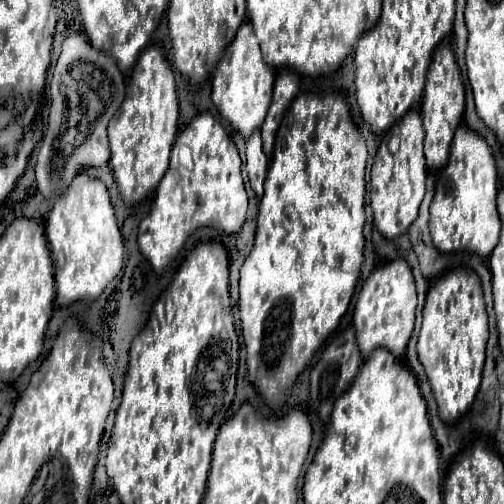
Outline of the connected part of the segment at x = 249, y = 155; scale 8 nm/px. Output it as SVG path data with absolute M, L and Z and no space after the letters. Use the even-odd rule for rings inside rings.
M255 130L249 138L247 138L247 152L245 152L245 168L249 174L249 184L255 190L255 194L261 198L263 194L263 182L267 176L267 168L269 168L269 158L263 152L263 144L261 144L261 132Z

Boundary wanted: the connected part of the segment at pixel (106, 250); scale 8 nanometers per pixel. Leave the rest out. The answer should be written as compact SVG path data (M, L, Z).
M79 172L69 188L55 200L47 216L45 234L55 264L57 302L61 306L75 300L91 302L99 298L105 286L123 268L123 242L107 188L103 182L89 178L85 172Z

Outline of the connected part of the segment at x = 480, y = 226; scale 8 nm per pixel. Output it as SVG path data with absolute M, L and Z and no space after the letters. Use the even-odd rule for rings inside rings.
M459 126L451 142L447 166L441 172L435 186L435 198L431 202L431 238L439 252L469 250L487 258L499 240L501 228L495 196L497 168L489 144L481 138L481 134L467 126Z

